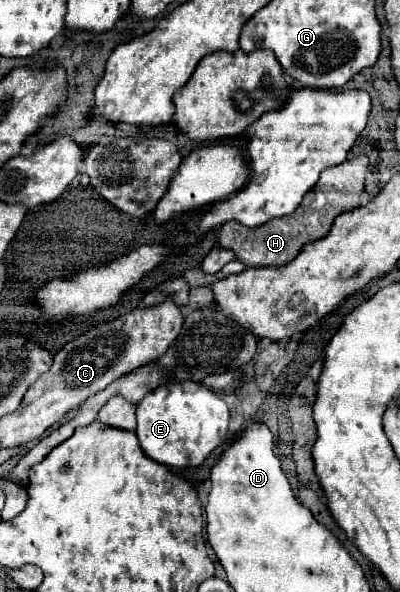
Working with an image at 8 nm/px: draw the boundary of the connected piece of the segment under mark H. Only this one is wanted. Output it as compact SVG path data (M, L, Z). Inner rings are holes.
M348 157L340 167L330 167L328 171L322 171L320 181L308 195L304 195L300 207L292 215L284 215L280 219L272 219L260 227L244 227L238 221L228 221L220 227L218 239L220 247L232 249L236 253L236 259L242 261L246 267L266 267L266 265L286 265L290 263L302 245L310 241L322 239L330 227L332 221L354 207L360 205L360 193L364 191L364 177L366 177L368 157Z

